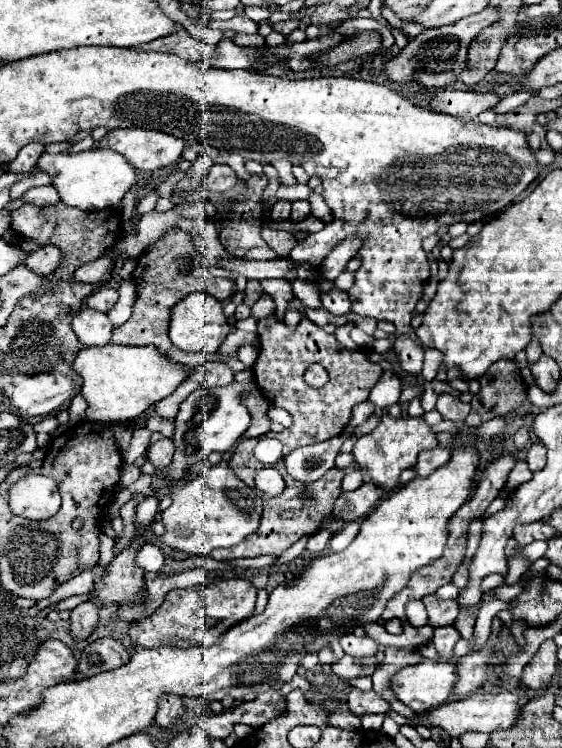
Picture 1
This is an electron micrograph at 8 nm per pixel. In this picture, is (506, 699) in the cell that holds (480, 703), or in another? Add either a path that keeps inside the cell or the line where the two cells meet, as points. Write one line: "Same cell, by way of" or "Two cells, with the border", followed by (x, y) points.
Same cell, by way of (493, 705)

